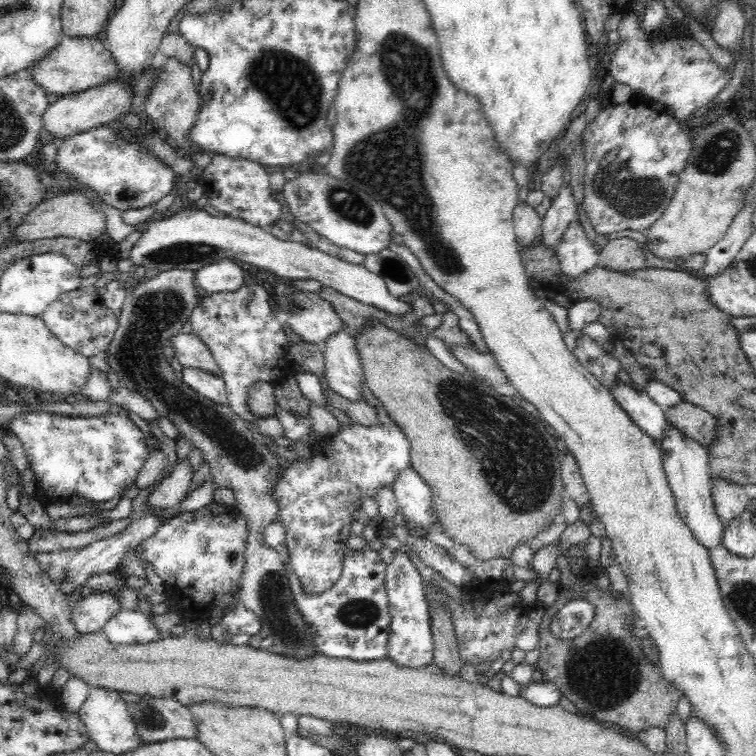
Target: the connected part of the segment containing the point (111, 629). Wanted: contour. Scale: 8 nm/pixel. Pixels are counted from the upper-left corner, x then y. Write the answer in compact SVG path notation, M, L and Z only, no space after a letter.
M122 608L112 617L102 630L106 639L113 645L143 645L163 638L152 617L145 615L138 608Z

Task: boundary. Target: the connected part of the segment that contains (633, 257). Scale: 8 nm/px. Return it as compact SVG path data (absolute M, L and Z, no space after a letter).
M616 238L599 249L600 267L616 271L616 273L630 273L644 269L646 258L643 247L634 239Z

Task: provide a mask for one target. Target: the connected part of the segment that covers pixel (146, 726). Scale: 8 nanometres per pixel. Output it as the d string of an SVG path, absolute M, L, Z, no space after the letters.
M143 695L138 704L128 705L136 732L151 745L172 739L196 739L197 728L188 707L176 699Z

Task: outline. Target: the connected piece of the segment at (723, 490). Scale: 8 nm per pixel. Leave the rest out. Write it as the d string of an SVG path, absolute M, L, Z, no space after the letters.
M713 480L712 498L716 514L723 524L738 518L748 506L744 487L732 481Z

